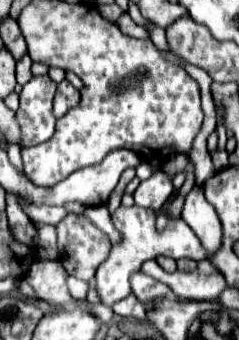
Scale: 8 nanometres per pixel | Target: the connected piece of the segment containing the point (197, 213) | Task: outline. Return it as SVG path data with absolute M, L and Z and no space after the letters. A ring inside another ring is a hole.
M195 186L187 194L187 200L183 206L183 220L195 230L203 248L209 252L209 256L213 256L221 248L223 226L219 222L217 212L213 212L213 206L205 200L199 186Z

